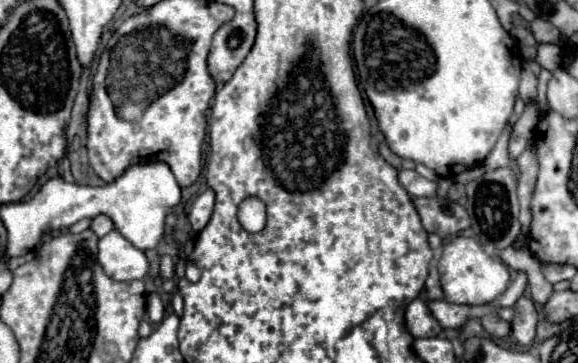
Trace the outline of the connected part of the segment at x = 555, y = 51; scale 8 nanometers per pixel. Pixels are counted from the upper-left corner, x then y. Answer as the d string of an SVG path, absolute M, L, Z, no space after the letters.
M538 44L536 46L536 62L544 70L556 70L562 64L562 50L558 44Z

